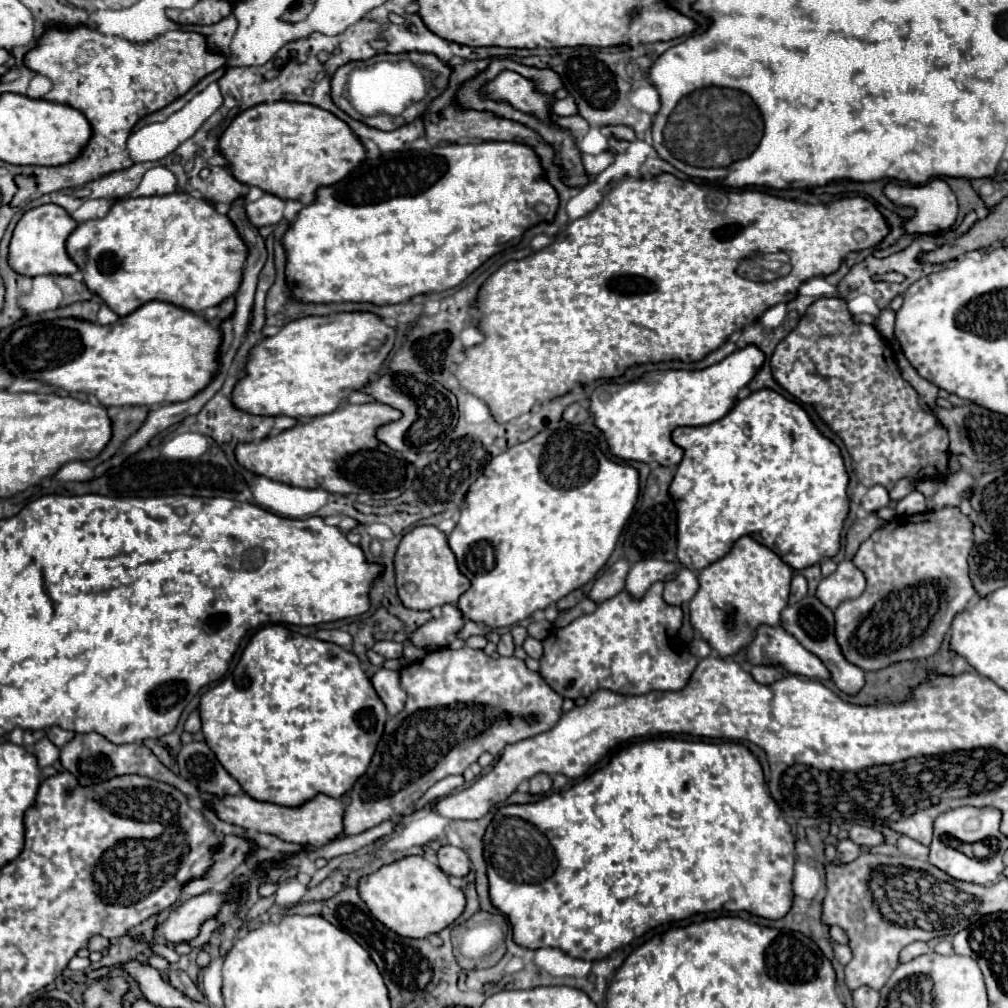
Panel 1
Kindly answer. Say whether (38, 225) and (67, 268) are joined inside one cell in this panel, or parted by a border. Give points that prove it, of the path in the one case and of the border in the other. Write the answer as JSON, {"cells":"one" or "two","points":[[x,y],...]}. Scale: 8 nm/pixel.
{"cells":"one","points":[[54,246]]}

